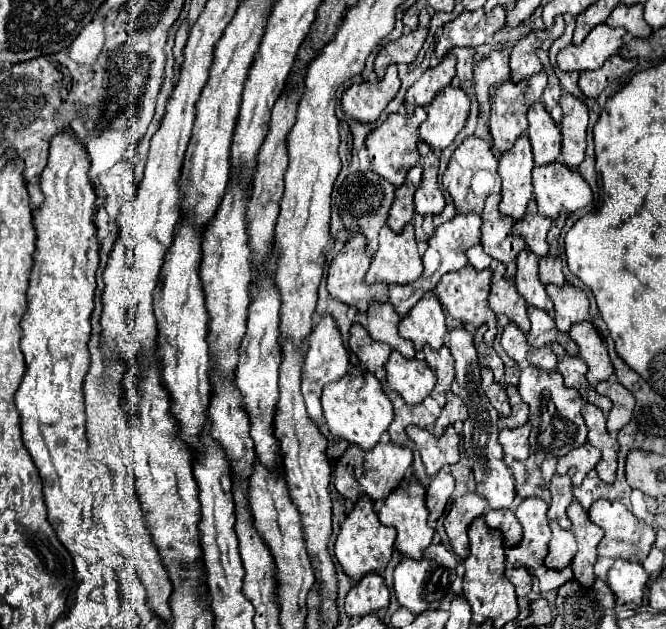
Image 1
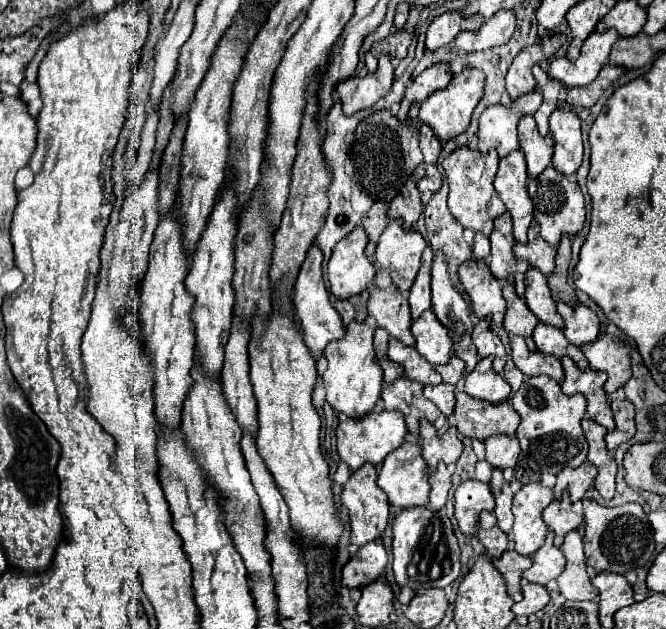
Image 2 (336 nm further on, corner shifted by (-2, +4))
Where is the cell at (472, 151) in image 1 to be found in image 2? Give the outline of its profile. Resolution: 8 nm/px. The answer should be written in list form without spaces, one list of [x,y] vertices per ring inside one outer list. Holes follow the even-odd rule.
[[[457,148],[443,160],[443,170],[449,182],[449,210],[463,228],[471,228],[489,236],[493,232],[493,220],[505,212],[505,204],[493,188],[493,178],[497,174],[499,156],[495,150],[481,154],[471,148]]]

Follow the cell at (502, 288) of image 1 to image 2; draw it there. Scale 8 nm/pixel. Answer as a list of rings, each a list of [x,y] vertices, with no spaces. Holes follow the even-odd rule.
[[[505,284],[503,286],[503,296],[507,300],[507,314],[505,314],[505,330],[511,336],[523,336],[527,342],[527,348],[533,352],[535,350],[535,342],[531,340],[531,332],[537,326],[537,316],[533,316],[533,312],[527,308],[525,300],[519,298],[515,294],[515,286],[513,284]]]

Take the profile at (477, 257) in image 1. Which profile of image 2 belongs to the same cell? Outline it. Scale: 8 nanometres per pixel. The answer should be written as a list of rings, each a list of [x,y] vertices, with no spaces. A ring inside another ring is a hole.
[[[477,232],[477,236],[475,236],[475,242],[473,242],[473,256],[475,258],[487,258],[489,256],[489,252],[491,252],[491,244],[489,244],[489,238],[487,236],[483,236],[481,232]]]

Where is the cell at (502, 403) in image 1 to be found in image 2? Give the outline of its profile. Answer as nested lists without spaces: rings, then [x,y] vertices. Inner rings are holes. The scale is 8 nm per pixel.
[[[483,358],[475,370],[471,374],[465,376],[465,392],[473,398],[479,398],[479,400],[485,400],[489,404],[499,404],[499,402],[505,402],[511,394],[511,386],[507,384],[507,380],[497,374],[493,368],[491,368],[491,362],[493,358]]]

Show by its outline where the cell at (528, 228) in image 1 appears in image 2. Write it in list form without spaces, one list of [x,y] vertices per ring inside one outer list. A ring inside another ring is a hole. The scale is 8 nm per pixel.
[[[533,222],[529,228],[529,242],[515,244],[513,252],[517,260],[527,260],[533,268],[539,268],[545,276],[549,276],[555,270],[555,248],[541,238],[537,222]]]

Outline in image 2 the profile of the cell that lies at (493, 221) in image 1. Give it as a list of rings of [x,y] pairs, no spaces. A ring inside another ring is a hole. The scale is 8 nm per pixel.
[[[505,212],[495,220],[495,230],[489,236],[491,240],[491,258],[489,258],[489,268],[495,278],[507,278],[515,276],[517,280],[517,290],[523,288],[523,276],[529,270],[529,262],[519,262],[513,256],[513,222],[511,214]]]

